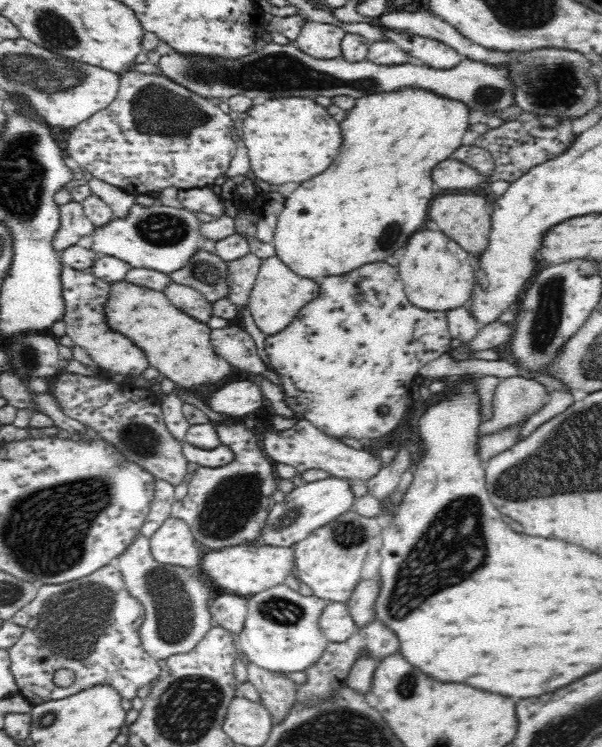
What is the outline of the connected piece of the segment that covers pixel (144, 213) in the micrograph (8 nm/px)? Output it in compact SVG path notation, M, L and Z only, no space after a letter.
M156 204L154 206L130 206L126 218L112 218L112 222L98 226L91 232L94 252L103 252L128 263L132 268L149 268L164 274L180 270L196 250L202 248L204 235L200 233L200 221L193 211Z

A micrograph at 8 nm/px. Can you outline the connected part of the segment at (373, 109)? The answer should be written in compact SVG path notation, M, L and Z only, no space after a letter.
M416 87L357 98L346 119L339 123L344 136L340 158L318 178L299 184L286 199L271 241L278 258L296 274L316 278L346 274L362 264L392 256L426 222L428 204L434 198L430 170L450 158L470 125L470 107L466 103Z

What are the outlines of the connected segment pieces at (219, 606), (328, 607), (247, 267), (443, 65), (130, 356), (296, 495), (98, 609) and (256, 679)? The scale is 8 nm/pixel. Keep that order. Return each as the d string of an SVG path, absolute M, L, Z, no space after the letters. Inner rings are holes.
M224 591L208 607L219 626L235 637L240 634L246 620L247 598Z
M327 602L318 620L320 630L329 642L346 642L358 632L346 603Z
M246 253L242 258L227 262L227 298L238 308L246 306L262 261L255 254Z
M375 25L383 32L385 40L390 40L398 45L411 57L424 60L430 67L440 70L448 70L458 66L466 57L462 56L455 48L447 46L439 40L412 35L408 33L396 33L383 26Z
M67 265L62 266L60 279L62 279L62 297L66 303L64 308L66 312L63 317L66 335L74 341L75 346L90 354L95 366L107 373L123 374L129 377L139 376L146 368L150 368L146 354L138 346L134 346L130 339L112 331L106 323L105 302L109 297L110 282L94 276L88 270L82 271Z
M328 477L322 480L307 482L295 486L286 499L270 509L270 514L261 528L260 542L268 546L292 547L304 540L308 534L321 526L328 525L341 514L352 510L356 497L350 490L353 481L346 478Z
M114 565L102 566L102 568L96 570L96 572L93 572L90 576L78 578L78 580L64 582L62 584L37 585L36 598L28 603L25 608L30 618L29 622L23 627L22 636L18 638L18 642L16 642L14 646L10 646L10 648L6 649L6 651L8 651L8 655L10 655L10 671L12 671L14 681L16 681L16 685L18 685L19 694L26 697L26 699L30 699L30 703L39 705L43 702L66 698L71 694L76 694L77 692L86 690L94 685L106 683L108 685L112 685L112 687L116 689L116 693L118 693L118 695L120 695L123 699L135 700L135 698L137 698L136 692L138 692L138 688L144 686L145 684L152 683L152 681L154 681L162 673L162 668L158 665L157 660L151 657L146 652L146 649L142 647L142 641L140 641L140 631L138 630L140 630L140 626L142 626L143 613L140 613L138 608L138 602L135 601L129 594L121 572L118 567ZM60 668L68 668L68 670L72 670L72 672L76 674L76 680L74 680L74 684L72 684L72 686L68 686L68 688L54 686L52 678L54 678L54 672L56 672L56 670L60 670Z
M247 662L248 681L254 686L254 691L259 693L260 702L270 711L272 715L272 726L278 724L296 704L296 683L290 678L286 677L284 673L266 670L261 666L256 666L252 662Z

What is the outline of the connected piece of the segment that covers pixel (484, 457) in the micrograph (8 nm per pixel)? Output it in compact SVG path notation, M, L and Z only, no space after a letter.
M524 422L497 430L488 435L481 435L477 442L480 461L484 464L494 456L514 446L518 442L522 426L524 426Z

